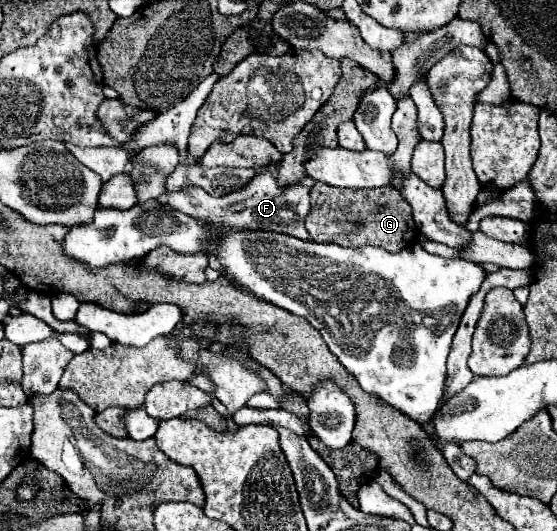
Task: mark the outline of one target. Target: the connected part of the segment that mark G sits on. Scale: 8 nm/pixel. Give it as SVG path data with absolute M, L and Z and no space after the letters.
M316 183L310 191L314 195L312 199L312 211L306 217L306 229L318 243L336 243L342 247L362 247L362 245L378 245L390 253L398 253L402 249L408 249L410 245L418 243L418 227L412 219L412 209L408 201L402 197L402 193L394 191L392 187L380 189L338 189L330 185Z

